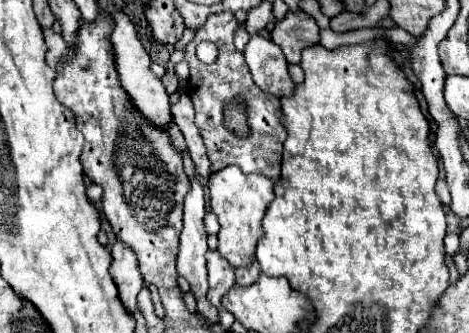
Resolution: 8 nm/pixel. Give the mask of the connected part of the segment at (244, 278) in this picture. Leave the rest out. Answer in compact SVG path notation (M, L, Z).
M253 260L251 266L247 266L247 268L237 268L237 270L235 270L237 282L239 282L241 286L253 284L253 282L259 278L259 274L261 274L261 270L259 270L259 262L257 262L257 260Z

